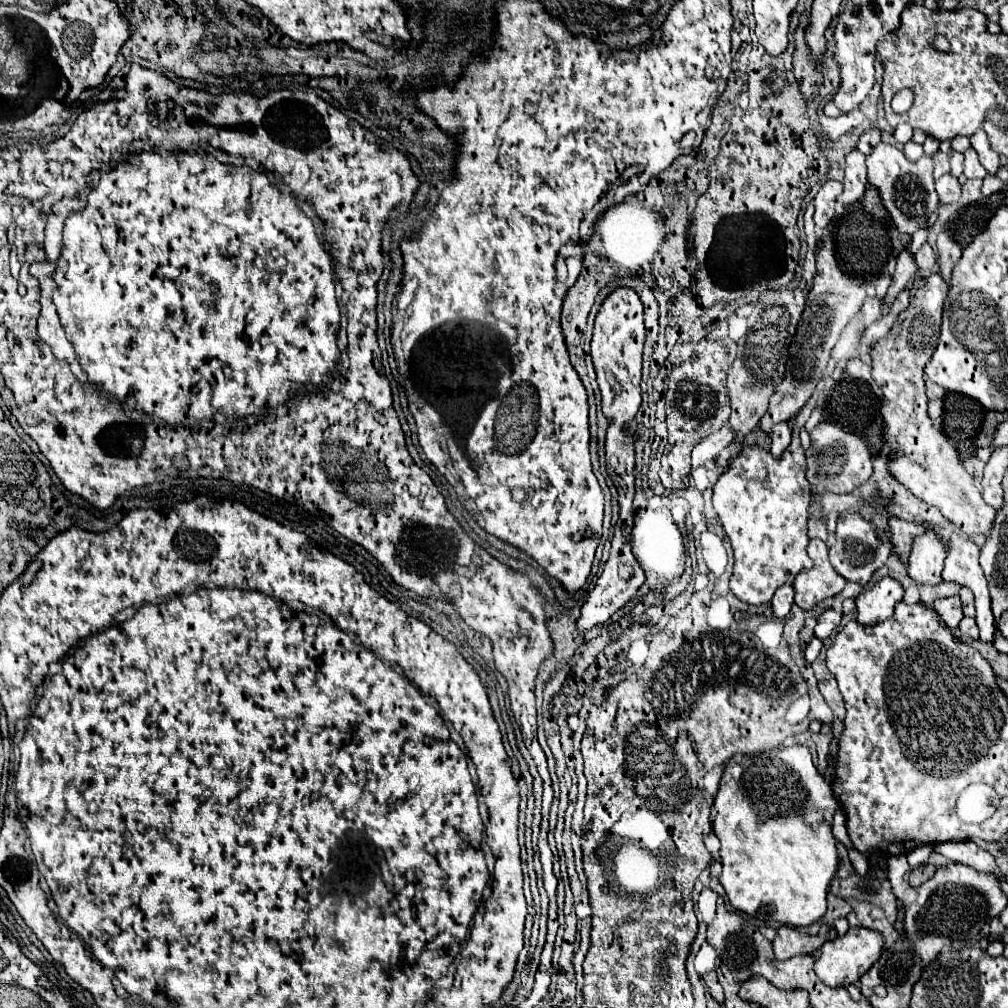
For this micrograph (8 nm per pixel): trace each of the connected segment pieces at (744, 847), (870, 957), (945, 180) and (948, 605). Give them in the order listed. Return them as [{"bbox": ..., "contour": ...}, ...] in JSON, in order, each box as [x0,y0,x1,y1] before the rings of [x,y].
[{"bbox":[713,744,837,926],"contour":[[[793,744],[783,750],[729,760],[715,796],[717,816],[713,832],[721,840],[721,886],[735,910],[741,910],[763,922],[781,922],[785,926],[809,926],[825,914],[825,894],[837,872],[837,848],[831,832],[833,814],[837,810],[831,784],[813,766],[807,746]]]},{"bbox":[815,926,883,986],"contour":[[[863,926],[849,928],[847,934],[829,940],[819,948],[819,956],[815,960],[815,974],[827,986],[849,986],[855,984],[861,978],[861,974],[865,974],[877,962],[881,952],[883,952],[883,938],[879,932]]]},{"bbox":[935,174,961,204],"contour":[[[945,174],[945,176],[937,178],[937,180],[935,180],[935,188],[937,188],[937,194],[939,194],[939,202],[941,202],[941,204],[955,202],[955,200],[959,200],[959,196],[961,196],[961,184],[959,184],[957,178],[951,176],[951,174]]]},{"bbox":[933,596,963,628],"contour":[[[949,596],[949,598],[941,598],[933,602],[933,610],[937,610],[939,618],[945,622],[945,626],[949,628],[957,628],[957,624],[963,618],[961,612],[961,600],[959,596]]]}]

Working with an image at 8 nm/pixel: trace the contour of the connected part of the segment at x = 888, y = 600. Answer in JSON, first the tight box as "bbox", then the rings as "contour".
{"bbox":[857,578,903,626],"contour":[[[893,578],[879,580],[871,590],[857,596],[857,620],[863,626],[875,626],[893,614],[893,606],[903,598],[903,588]]]}

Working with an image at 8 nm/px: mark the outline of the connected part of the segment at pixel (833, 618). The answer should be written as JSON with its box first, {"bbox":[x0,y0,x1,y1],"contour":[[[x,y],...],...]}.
{"bbox":[815,608,841,640],"contour":[[[833,608],[825,610],[825,612],[817,618],[815,636],[817,636],[819,640],[829,638],[829,636],[835,632],[835,628],[839,626],[839,622],[841,622],[841,612],[837,612],[837,610],[833,610]]]}

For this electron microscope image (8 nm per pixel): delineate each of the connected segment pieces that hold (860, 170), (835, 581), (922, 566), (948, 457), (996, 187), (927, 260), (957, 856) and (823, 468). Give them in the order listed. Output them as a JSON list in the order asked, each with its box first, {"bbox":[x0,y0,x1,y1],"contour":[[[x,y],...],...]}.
[{"bbox":[837,150,867,206],"contour":[[[853,150],[845,158],[845,180],[843,180],[843,192],[837,196],[837,202],[843,206],[849,206],[857,202],[867,188],[867,168],[865,168],[865,156],[861,156],[859,150]]]},{"bbox":[793,538,845,610],"contour":[[[819,538],[811,540],[807,552],[813,560],[813,568],[799,572],[797,578],[793,580],[795,604],[801,610],[811,610],[817,602],[839,594],[845,586],[843,576],[839,576],[829,562],[827,544],[823,540]]]},{"bbox":[907,530,947,586],"contour":[[[929,530],[927,534],[915,540],[911,558],[907,564],[907,572],[915,582],[935,586],[941,582],[941,570],[943,570],[945,556],[947,556],[947,550],[943,542],[933,530]]]},{"bbox":[871,272,995,536],"contour":[[[937,272],[923,274],[911,284],[909,308],[897,316],[897,324],[893,324],[889,336],[881,338],[871,350],[871,376],[883,390],[881,416],[883,442],[891,448],[889,472],[917,498],[937,506],[963,534],[975,536],[989,534],[995,510],[983,502],[971,474],[961,466],[959,452],[929,418],[923,382],[925,364],[931,360],[939,342],[941,310],[947,290],[947,282]]]},{"bbox":[981,176,1003,196],"contour":[[[985,176],[985,180],[983,180],[983,188],[981,188],[981,192],[983,192],[983,196],[991,196],[993,192],[999,192],[1003,188],[1003,182],[997,178],[997,176]]]},{"bbox":[914,244,937,269],"contour":[[[923,244],[921,249],[914,254],[914,260],[919,269],[933,269],[937,266],[937,256],[929,244]]]},{"bbox":[935,840,1001,876],"contour":[[[971,840],[969,842],[943,842],[943,844],[937,844],[935,852],[943,854],[945,858],[949,858],[953,862],[961,862],[961,864],[973,866],[975,870],[993,872],[993,874],[1001,876],[997,864],[995,864],[995,858],[989,852],[985,852],[983,848],[979,848],[977,844],[973,844]]]},{"bbox":[807,422,873,494],"contour":[[[821,422],[811,432],[811,448],[807,450],[807,480],[813,486],[825,486],[837,494],[853,492],[857,486],[869,480],[873,472],[873,456],[869,446],[855,434],[845,432],[837,424]]]}]

